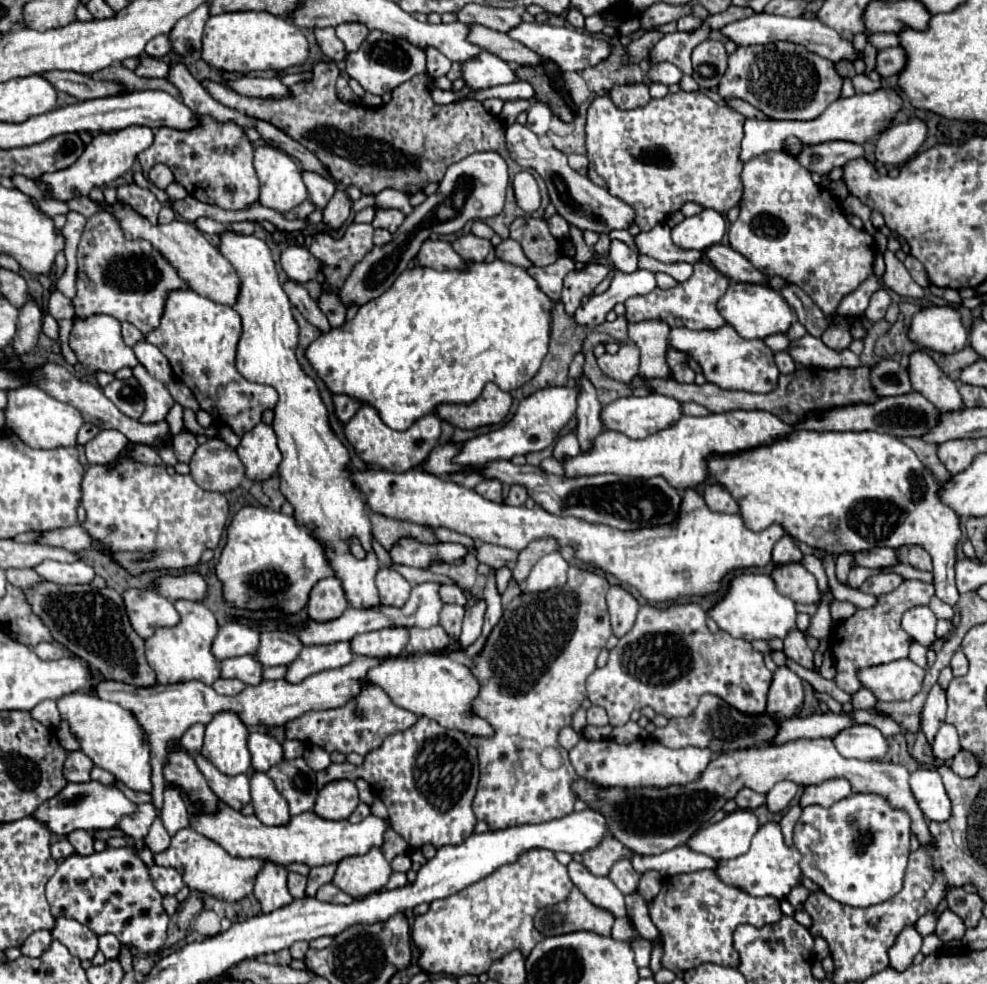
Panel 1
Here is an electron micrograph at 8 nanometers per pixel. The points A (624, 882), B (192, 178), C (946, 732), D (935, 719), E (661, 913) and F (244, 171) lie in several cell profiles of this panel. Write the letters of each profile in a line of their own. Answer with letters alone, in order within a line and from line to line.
A
B F
C
D
E

